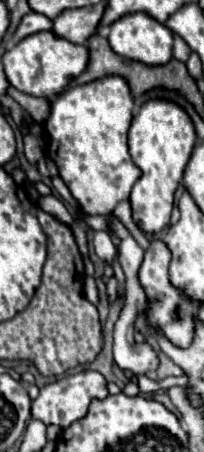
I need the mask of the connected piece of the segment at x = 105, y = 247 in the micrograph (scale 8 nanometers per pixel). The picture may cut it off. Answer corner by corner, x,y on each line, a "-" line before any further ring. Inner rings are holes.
95,231
92,239
92,244
94,246
95,253
100,256
100,260
104,262
112,262
114,260
114,244
110,240
110,236
104,231

